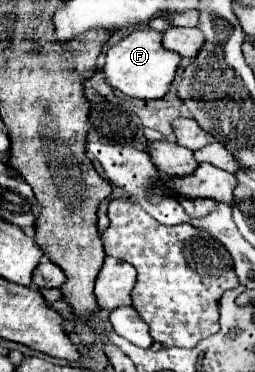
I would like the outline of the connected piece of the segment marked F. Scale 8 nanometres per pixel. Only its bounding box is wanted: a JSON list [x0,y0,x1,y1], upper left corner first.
[105,27,181,99]

